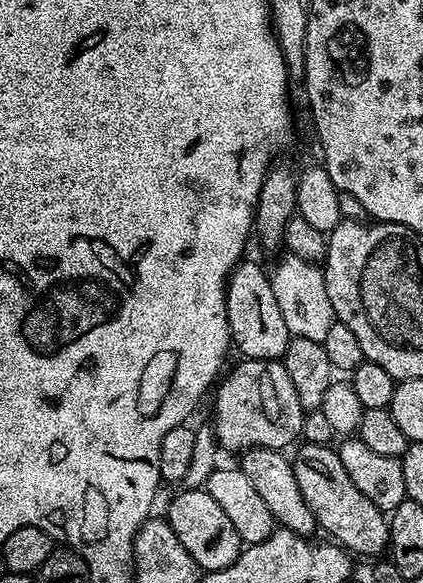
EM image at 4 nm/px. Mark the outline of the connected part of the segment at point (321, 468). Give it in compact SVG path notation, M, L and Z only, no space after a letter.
M303 443L300 448L293 455L291 468L293 477L297 477L301 497L305 505L309 505L309 513L313 513L316 528L320 532L324 531L327 534L324 536L330 537L352 556L382 556L391 546L388 516L377 509L377 505L373 505L373 501L369 501L369 497L365 497L357 485L353 485L349 473L345 473L345 465L341 465L338 450L331 445L322 447L316 443Z

